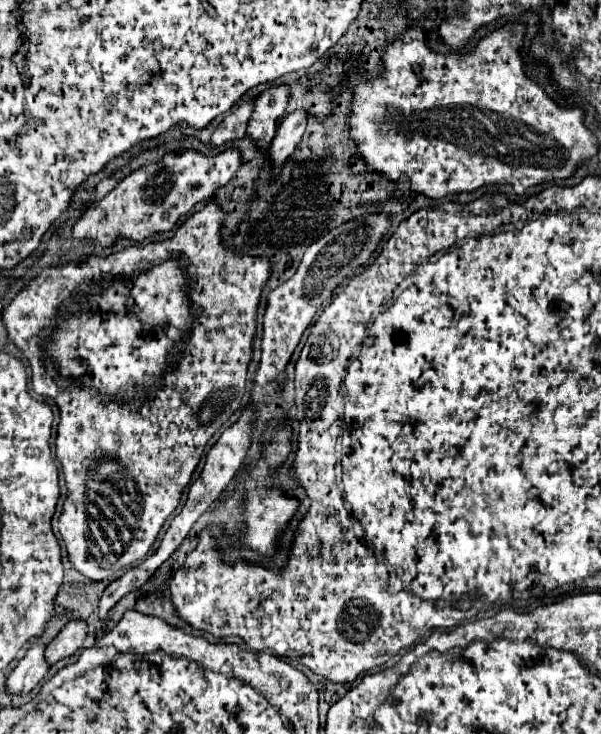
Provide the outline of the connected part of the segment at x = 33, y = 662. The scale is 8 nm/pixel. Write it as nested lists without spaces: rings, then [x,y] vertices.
[[[36,643],[28,649],[28,653],[20,659],[20,663],[14,667],[10,677],[6,679],[6,693],[26,697],[30,691],[42,681],[42,677],[48,673],[48,663],[44,659],[44,645]]]

